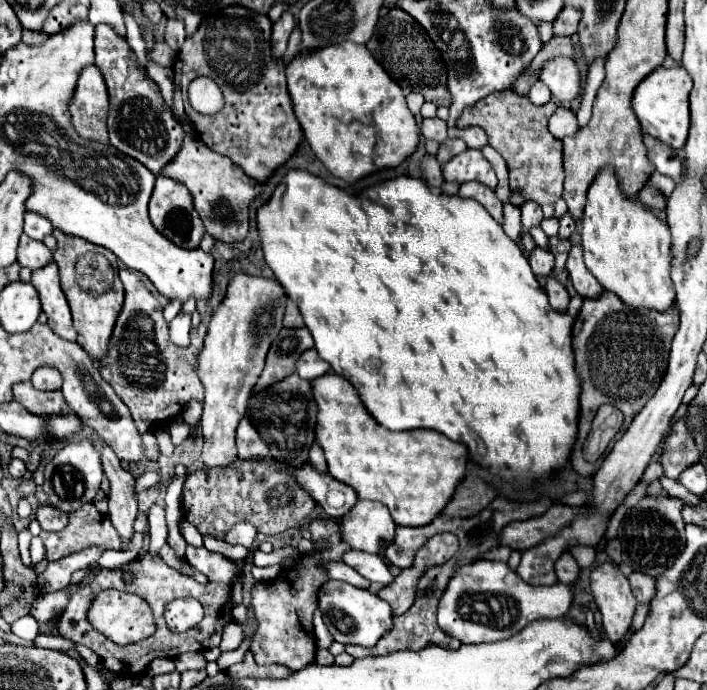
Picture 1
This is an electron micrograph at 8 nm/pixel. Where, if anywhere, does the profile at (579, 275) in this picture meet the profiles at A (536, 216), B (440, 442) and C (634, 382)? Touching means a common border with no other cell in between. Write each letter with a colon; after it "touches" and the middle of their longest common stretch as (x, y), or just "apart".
A: apart
B: apart
C: touches (596, 297)

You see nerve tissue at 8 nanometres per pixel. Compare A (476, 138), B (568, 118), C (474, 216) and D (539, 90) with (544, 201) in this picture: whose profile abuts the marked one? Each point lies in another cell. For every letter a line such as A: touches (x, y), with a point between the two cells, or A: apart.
A: touches (478, 126)
B: touches (548, 127)
C: apart
D: touches (537, 104)

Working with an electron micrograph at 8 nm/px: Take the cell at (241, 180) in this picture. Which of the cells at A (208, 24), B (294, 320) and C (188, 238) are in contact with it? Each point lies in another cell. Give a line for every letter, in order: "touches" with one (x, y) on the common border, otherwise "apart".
A: touches (228, 158)
B: apart
C: touches (191, 197)

